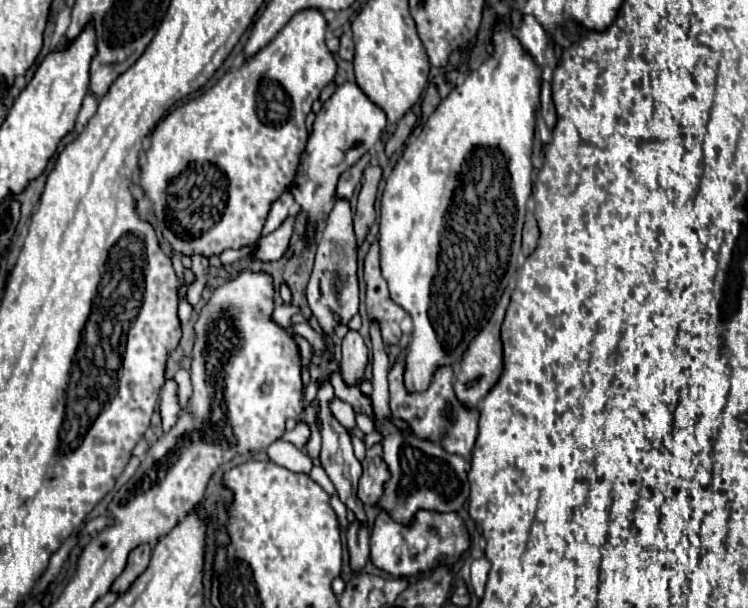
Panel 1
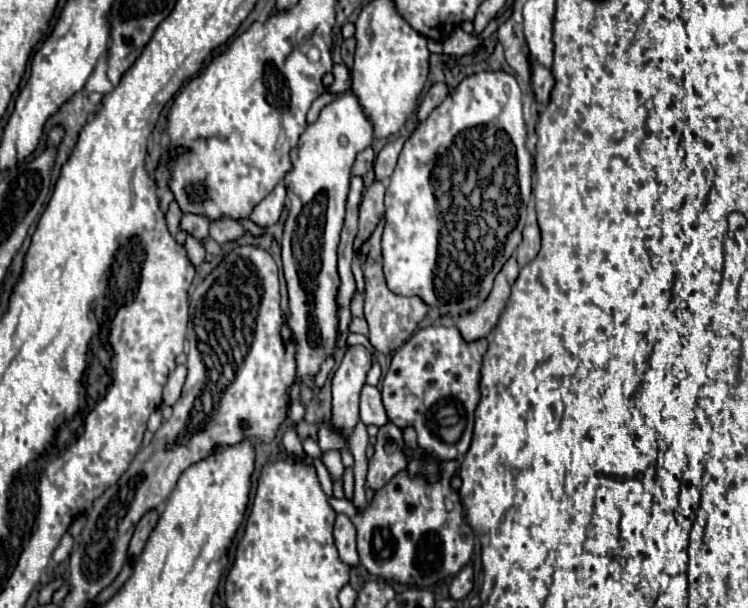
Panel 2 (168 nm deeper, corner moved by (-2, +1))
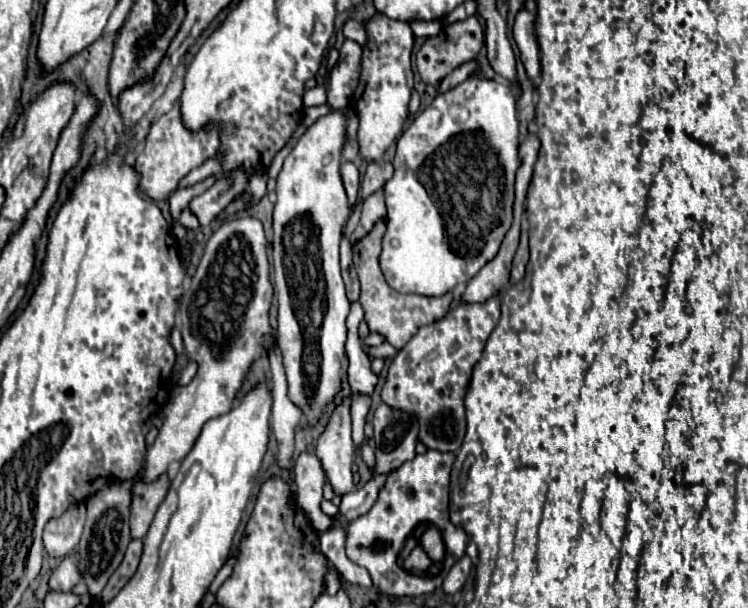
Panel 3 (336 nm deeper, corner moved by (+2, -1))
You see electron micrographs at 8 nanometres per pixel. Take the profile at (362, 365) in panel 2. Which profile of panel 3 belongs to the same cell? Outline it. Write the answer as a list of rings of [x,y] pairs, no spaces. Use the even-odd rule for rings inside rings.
[[[351,400],[335,408],[325,432],[321,434],[315,454],[319,456],[329,484],[337,496],[345,496],[355,488],[351,464],[355,460],[351,440]]]

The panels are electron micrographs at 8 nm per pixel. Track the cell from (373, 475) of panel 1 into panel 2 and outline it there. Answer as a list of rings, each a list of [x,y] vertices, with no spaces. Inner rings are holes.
[[[387,422],[383,428],[379,428],[375,454],[369,460],[369,472],[367,472],[367,488],[381,490],[397,472],[405,470],[407,458],[403,454],[405,442],[401,436],[401,428],[397,428],[393,422]]]

